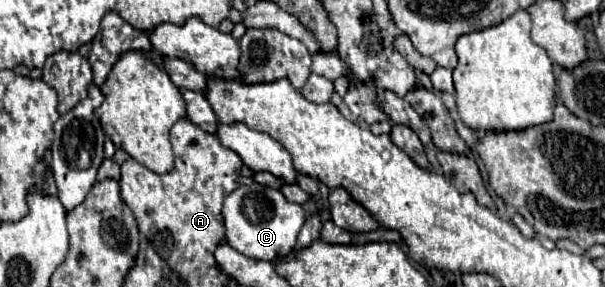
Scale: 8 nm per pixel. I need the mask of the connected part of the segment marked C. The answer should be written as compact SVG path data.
M257 182L233 190L225 198L221 214L225 224L225 242L245 256L267 262L275 262L291 254L297 244L297 234L305 222L305 212L299 204L287 202L279 190Z

